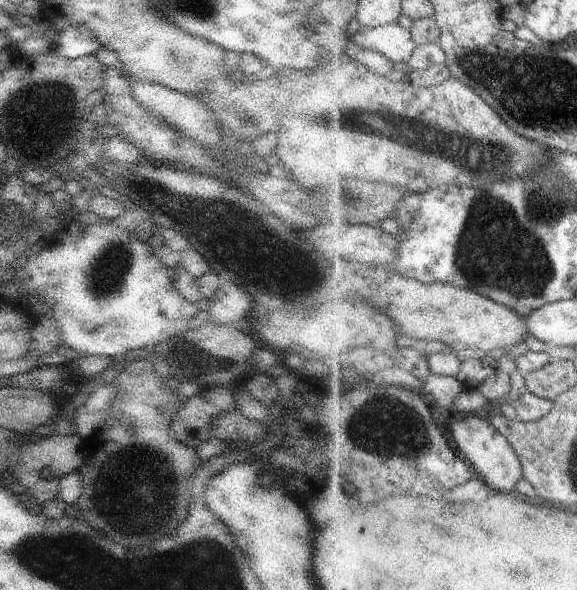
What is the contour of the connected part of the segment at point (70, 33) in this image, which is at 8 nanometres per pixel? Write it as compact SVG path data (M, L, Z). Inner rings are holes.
M71 24L69 28L66 28L65 32L60 33L57 44L59 54L67 56L69 60L75 60L89 54L96 55L103 48L94 32L81 24Z

